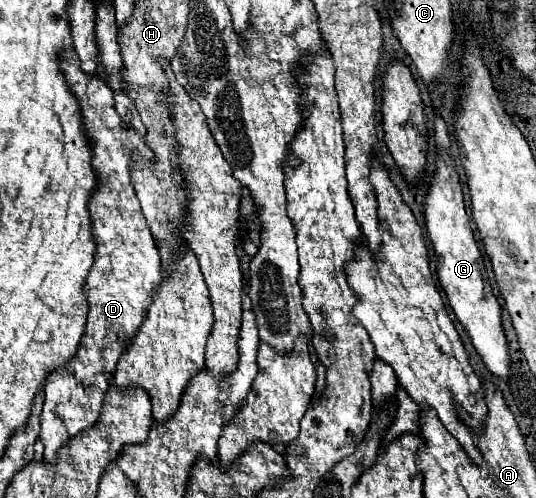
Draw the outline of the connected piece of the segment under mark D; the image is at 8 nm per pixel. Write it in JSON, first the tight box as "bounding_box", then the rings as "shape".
{"bounding_box":[40,53,162,463],"shape":[[[76,53],[64,61],[64,75],[68,77],[68,85],[72,85],[76,97],[80,97],[80,107],[84,109],[84,119],[88,121],[88,137],[92,137],[94,145],[92,165],[100,177],[100,185],[88,207],[92,215],[92,233],[96,237],[96,261],[86,281],[92,309],[88,313],[84,345],[80,347],[80,357],[76,357],[72,365],[60,369],[60,373],[56,373],[58,377],[52,377],[52,381],[44,385],[46,399],[40,413],[40,441],[44,443],[44,461],[48,463],[58,461],[58,449],[64,443],[80,431],[96,425],[110,381],[116,373],[116,365],[126,353],[128,343],[132,343],[132,337],[136,337],[146,319],[148,307],[162,285],[158,249],[152,241],[150,227],[142,215],[130,179],[132,155],[138,153],[152,161],[152,149],[146,145],[144,137],[124,129],[118,113],[114,111],[112,89],[100,77],[86,75],[80,69]]]}

